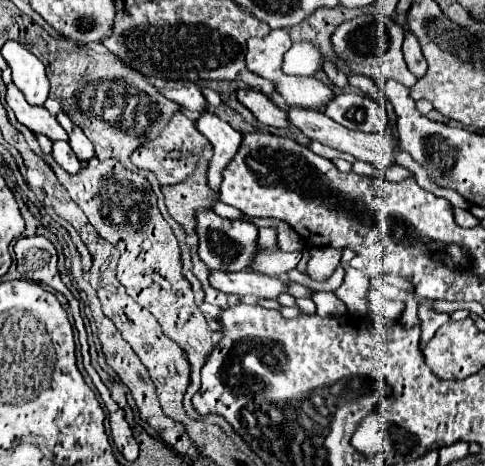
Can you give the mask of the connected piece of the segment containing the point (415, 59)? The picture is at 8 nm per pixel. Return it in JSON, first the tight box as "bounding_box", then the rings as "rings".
{"bounding_box":[397,19,427,77],"rings":[[[397,19],[397,23],[403,27],[405,31],[405,39],[403,39],[403,57],[405,57],[405,63],[409,67],[409,71],[415,75],[415,77],[423,77],[425,71],[427,71],[427,61],[421,53],[421,47],[419,47],[419,41],[413,37],[413,33],[407,29],[405,23],[401,23]]]}

